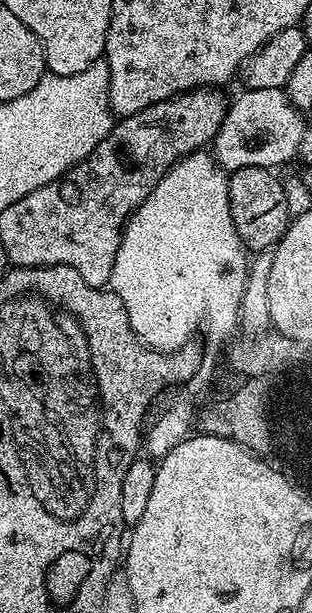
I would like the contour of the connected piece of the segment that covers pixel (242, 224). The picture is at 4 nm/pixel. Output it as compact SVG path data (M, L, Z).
M242 167L230 172L229 209L233 213L233 225L244 247L252 252L271 251L287 231L293 213L285 201L284 180L278 179L274 170L266 167Z

